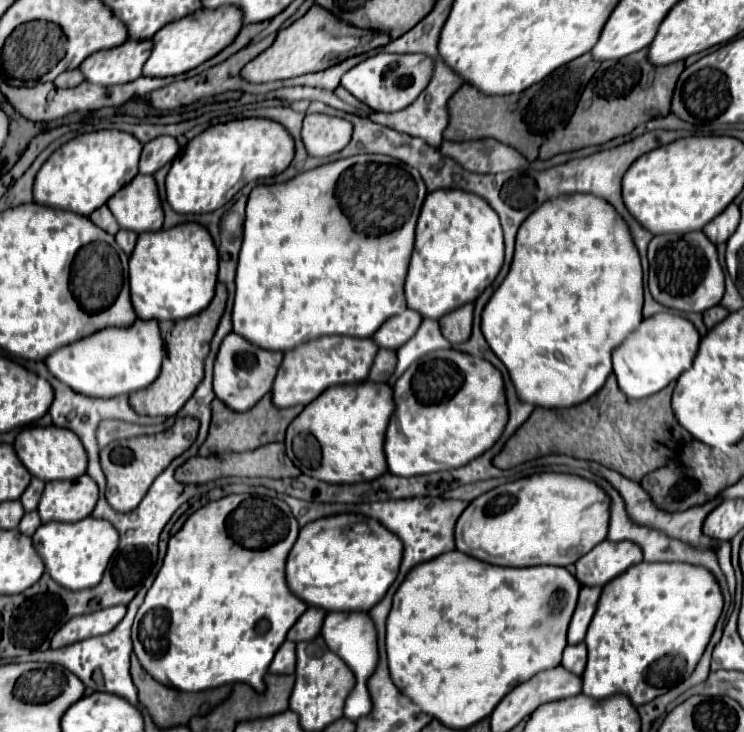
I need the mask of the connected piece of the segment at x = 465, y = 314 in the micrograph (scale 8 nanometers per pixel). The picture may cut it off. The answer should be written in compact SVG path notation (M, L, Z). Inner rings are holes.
M473 304L459 306L459 310L455 310L455 314L447 314L447 318L439 318L441 332L451 344L459 344L459 342L469 340L471 322L473 322Z

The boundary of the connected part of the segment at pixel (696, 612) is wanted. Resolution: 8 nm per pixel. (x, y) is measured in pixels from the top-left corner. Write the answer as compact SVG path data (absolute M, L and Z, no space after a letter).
M639 562L603 586L597 612L587 630L589 662L583 672L583 694L591 698L607 698L611 694L625 694L633 706L651 702L669 692L679 680L685 680L701 660L715 624L723 610L723 594L711 572L703 566L685 562Z

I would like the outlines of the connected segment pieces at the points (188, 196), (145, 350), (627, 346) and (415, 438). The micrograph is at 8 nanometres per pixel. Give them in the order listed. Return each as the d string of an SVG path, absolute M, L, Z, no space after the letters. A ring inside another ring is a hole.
M243 118L209 126L189 140L167 174L167 202L179 214L213 212L229 202L247 182L281 174L293 160L291 134L269 118Z
M137 318L131 326L107 326L107 330L97 330L95 334L81 338L71 346L63 346L55 350L55 354L49 354L45 364L55 378L59 378L75 392L93 398L113 398L119 394L143 390L155 382L163 356L165 350L159 322L143 322Z
M657 312L645 318L641 326L627 334L613 350L613 372L619 380L619 388L629 398L647 398L663 390L671 380L677 380L681 372L691 368L697 348L699 332L687 318L669 312Z
M435 350L415 360L405 374L395 382L395 404L397 410L391 416L385 440L385 454L389 472L395 476L419 476L431 474L439 470L461 468L469 464L473 458L487 452L503 434L505 424L509 420L505 386L501 372L487 362L485 358L475 358L471 354L459 350Z

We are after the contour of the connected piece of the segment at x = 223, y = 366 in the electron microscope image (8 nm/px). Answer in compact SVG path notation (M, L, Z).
M235 332L227 334L227 338L221 342L221 348L215 360L215 378L213 378L215 396L235 412L245 412L253 408L267 392L271 392L281 360L283 360L283 352L263 350L247 342L245 338L239 338L239 334Z

